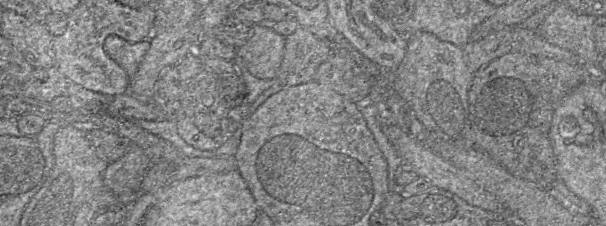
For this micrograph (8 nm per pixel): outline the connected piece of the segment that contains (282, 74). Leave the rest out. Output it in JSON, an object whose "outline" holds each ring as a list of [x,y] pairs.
{"outline":[[[303,27],[285,37],[284,54],[276,79],[283,88],[313,81],[315,73],[330,55],[329,47]]]}

